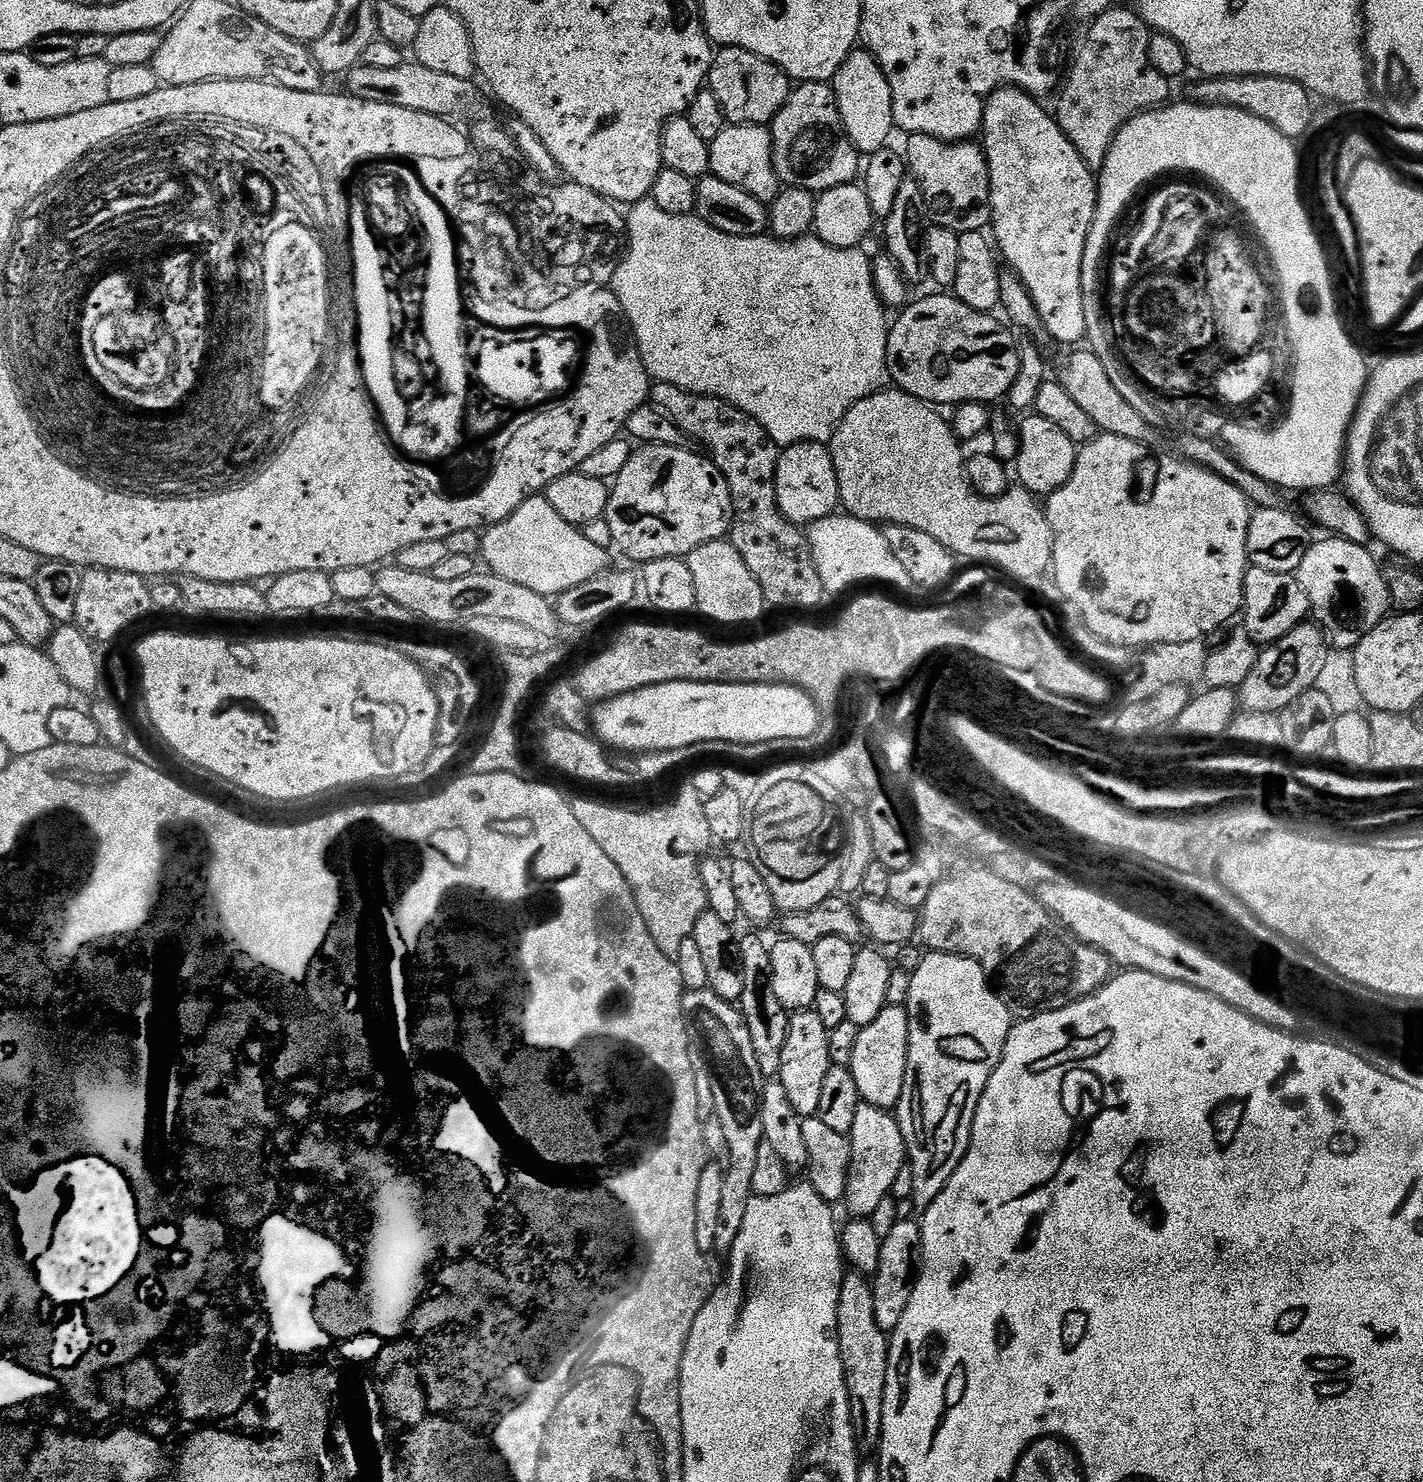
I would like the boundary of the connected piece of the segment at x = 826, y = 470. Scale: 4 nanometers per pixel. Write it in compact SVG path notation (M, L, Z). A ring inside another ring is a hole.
M807 440L801 444L789 444L781 451L780 461L776 467L776 497L782 514L791 524L807 526L815 520L833 515L841 507L838 490L838 474L834 470L834 462L828 444L816 444Z

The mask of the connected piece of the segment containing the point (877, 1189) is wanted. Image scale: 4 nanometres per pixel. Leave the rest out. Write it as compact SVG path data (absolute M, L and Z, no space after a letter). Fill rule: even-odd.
M861 1102L858 1114L854 1114L854 1126L850 1133L852 1161L846 1178L846 1194L843 1203L848 1204L856 1218L872 1218L892 1192L900 1171L905 1171L908 1148L902 1138L900 1123L891 1111L875 1108Z

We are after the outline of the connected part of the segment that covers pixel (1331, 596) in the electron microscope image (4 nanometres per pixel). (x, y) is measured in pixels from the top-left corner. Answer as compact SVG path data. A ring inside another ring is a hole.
M1339 538L1324 539L1328 540L1317 544L1315 541L1309 547L1294 575L1308 596L1311 619L1332 640L1336 639L1337 645L1348 646L1385 619L1390 608L1386 576L1365 545Z

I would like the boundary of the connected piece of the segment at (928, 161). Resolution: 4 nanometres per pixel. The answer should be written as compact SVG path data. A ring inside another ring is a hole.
M912 134L907 140L908 171L922 190L927 211L932 211L939 223L955 232L987 229L992 223L992 195L983 147L976 142L949 142L926 134Z

